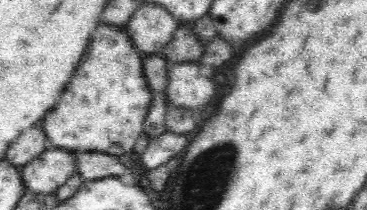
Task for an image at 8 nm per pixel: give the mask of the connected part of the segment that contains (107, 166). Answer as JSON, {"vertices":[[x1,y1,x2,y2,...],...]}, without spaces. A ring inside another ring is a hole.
{"vertices":[[89,151,89,152,76,152,76,168,77,171,82,174,83,181,93,180,93,179,102,179,103,177,108,176,122,176,124,171,126,171,126,164,120,160,120,156,98,151]]}

